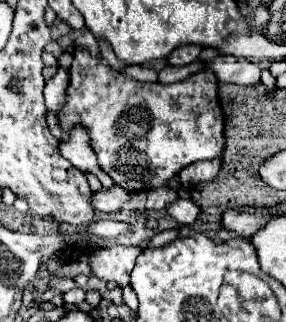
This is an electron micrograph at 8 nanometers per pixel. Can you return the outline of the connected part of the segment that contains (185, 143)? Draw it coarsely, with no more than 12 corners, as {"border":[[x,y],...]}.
{"border":[[78,46],[62,128],[126,190],[224,156],[218,80],[138,82]]}

